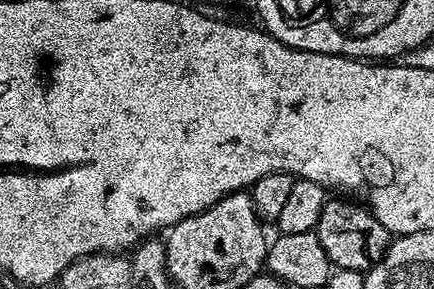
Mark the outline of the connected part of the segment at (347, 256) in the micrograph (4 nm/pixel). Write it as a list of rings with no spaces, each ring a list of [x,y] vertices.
[[[345,197],[337,198],[341,199],[326,198],[320,213],[315,228],[320,244],[332,266],[340,270],[368,272],[389,250],[391,233],[368,208]]]

